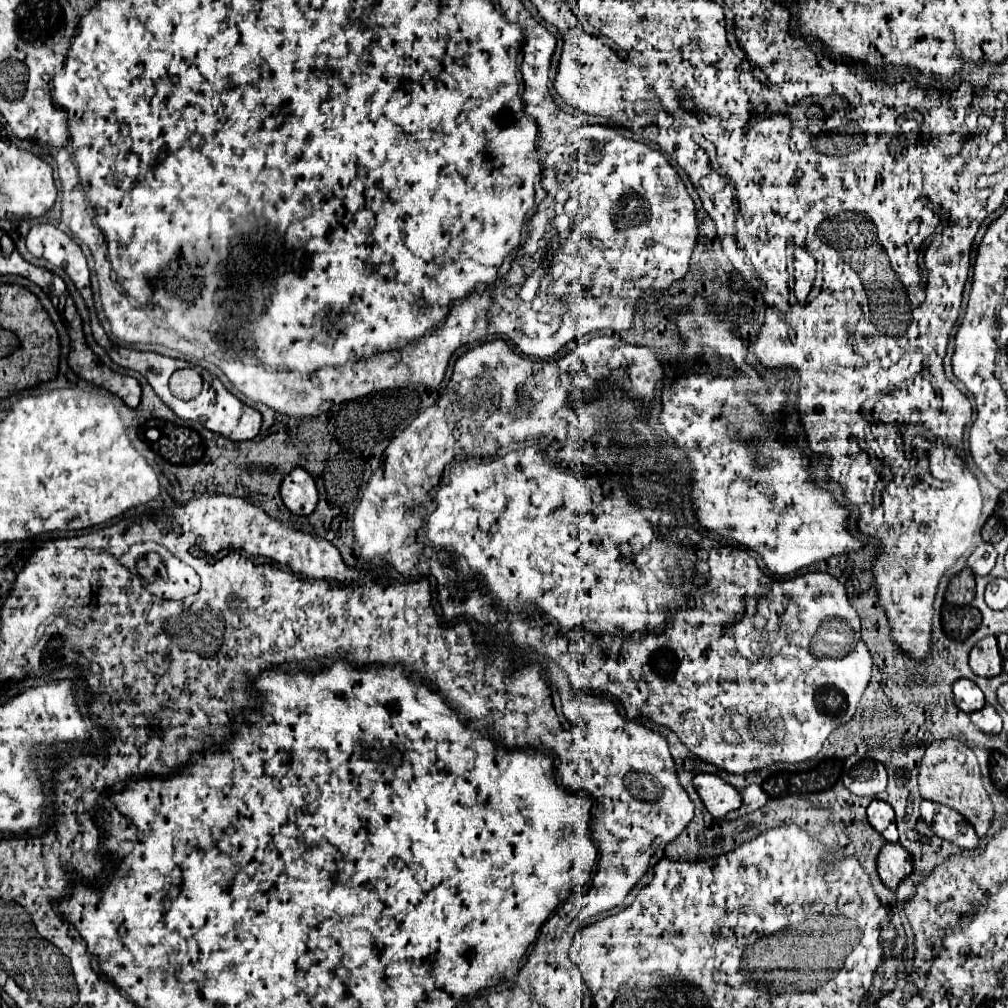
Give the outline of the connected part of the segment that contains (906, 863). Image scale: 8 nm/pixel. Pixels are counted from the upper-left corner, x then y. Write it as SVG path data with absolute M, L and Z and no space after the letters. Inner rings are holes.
M885 843L877 855L877 873L885 887L897 889L899 881L913 871L913 857L899 843Z

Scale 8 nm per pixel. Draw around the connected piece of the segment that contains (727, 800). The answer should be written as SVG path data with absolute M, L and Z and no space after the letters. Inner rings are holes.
M699 773L699 775L695 775L693 785L695 785L701 801L705 803L707 811L717 819L725 817L729 811L739 809L739 805L741 805L739 791L717 775Z

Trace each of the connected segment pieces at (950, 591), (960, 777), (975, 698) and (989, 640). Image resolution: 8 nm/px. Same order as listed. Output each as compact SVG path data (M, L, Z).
M965 567L949 581L945 599L955 605L967 605L973 601L973 597L975 597L975 575L969 567Z
M955 739L933 741L927 747L919 767L919 791L923 799L929 799L959 811L963 817L967 817L967 821L973 825L977 835L983 837L993 819L993 803L981 783L979 765L961 765L957 761L957 753L965 753L965 745L961 741L955 741Z
M957 679L953 683L953 697L955 697L955 705L965 713L973 713L985 707L985 697L981 689L969 679Z
M983 637L969 653L971 669L981 677L995 677L1001 673L1001 653L997 647L997 637Z

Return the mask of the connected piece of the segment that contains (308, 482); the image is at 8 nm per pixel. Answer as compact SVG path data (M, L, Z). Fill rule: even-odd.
M295 467L281 483L281 499L285 507L295 515L311 515L317 507L317 487L313 477Z

